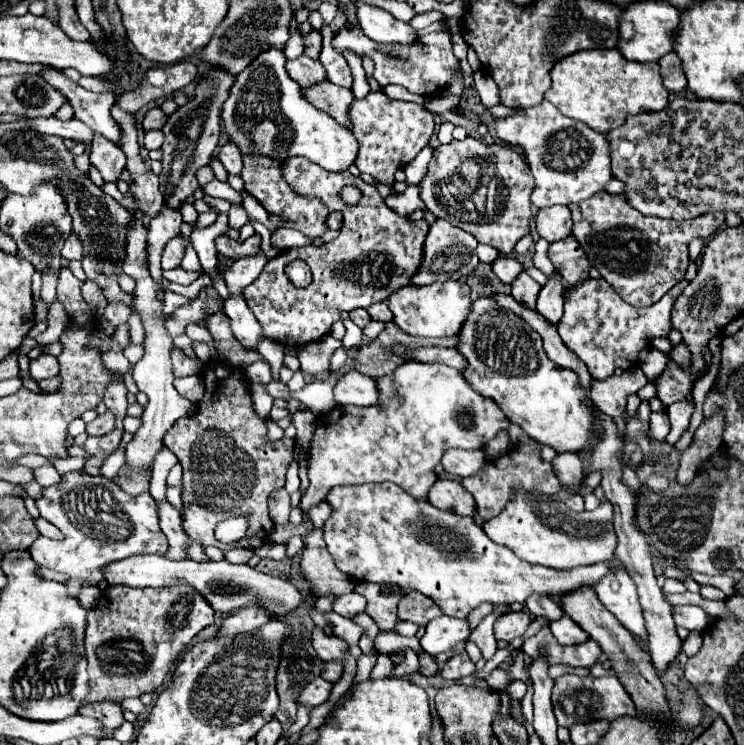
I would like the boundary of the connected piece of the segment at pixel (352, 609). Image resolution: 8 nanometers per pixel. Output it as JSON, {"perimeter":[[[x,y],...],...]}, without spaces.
{"perimeter":[[[350,592],[350,594],[344,594],[344,596],[338,596],[334,600],[334,612],[344,616],[344,618],[350,618],[358,612],[364,612],[364,606],[366,606],[366,598],[362,598],[358,592]]]}

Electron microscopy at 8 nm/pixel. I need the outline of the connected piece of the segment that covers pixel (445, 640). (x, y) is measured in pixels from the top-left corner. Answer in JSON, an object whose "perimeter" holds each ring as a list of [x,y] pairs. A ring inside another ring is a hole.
{"perimeter":[[[440,616],[428,622],[426,626],[426,634],[420,640],[422,648],[432,654],[438,656],[446,650],[450,650],[450,646],[454,646],[460,640],[468,640],[468,636],[472,634],[472,628],[468,624],[468,620],[460,620],[460,618],[452,618],[452,616]]]}

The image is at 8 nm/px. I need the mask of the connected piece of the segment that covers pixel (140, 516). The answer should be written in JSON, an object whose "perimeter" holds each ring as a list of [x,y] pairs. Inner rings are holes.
{"perimeter":[[[68,472],[62,476],[62,482],[50,488],[44,488],[44,496],[36,500],[36,506],[40,510],[40,516],[50,520],[58,530],[64,534],[64,540],[48,540],[48,538],[36,538],[36,542],[30,546],[30,556],[38,566],[52,568],[60,574],[66,574],[68,580],[64,582],[70,598],[78,600],[78,594],[86,586],[98,588],[100,580],[104,580],[102,566],[110,562],[118,562],[122,558],[138,556],[138,554],[166,554],[168,542],[166,534],[162,534],[158,526],[158,504],[150,494],[140,494],[136,498],[122,492],[112,480],[104,476],[90,476],[80,472]]]}

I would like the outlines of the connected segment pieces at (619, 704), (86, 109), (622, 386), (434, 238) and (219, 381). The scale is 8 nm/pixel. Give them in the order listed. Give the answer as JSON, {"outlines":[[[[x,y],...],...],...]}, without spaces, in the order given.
{"outlines":[[[[564,674],[554,680],[552,704],[554,704],[554,714],[556,714],[556,720],[560,726],[572,726],[572,724],[580,724],[580,722],[586,724],[592,720],[612,722],[620,716],[636,716],[634,702],[616,676],[580,678],[574,674]]],[[[60,70],[40,72],[40,74],[42,74],[42,78],[50,86],[54,86],[66,98],[70,98],[72,108],[74,108],[74,118],[82,120],[94,132],[102,134],[104,138],[108,138],[116,146],[120,144],[122,128],[118,126],[118,122],[114,122],[114,118],[110,114],[110,108],[116,102],[114,94],[94,94],[94,92],[88,92],[82,86],[74,84],[72,80],[68,80]]],[[[640,368],[624,370],[622,374],[610,376],[606,380],[592,380],[590,398],[600,412],[608,414],[610,418],[616,418],[624,414],[628,394],[638,392],[646,384],[648,380]]],[[[436,220],[430,226],[430,232],[428,232],[426,242],[424,242],[422,262],[416,270],[416,274],[410,278],[410,284],[424,286],[424,284],[446,282],[446,280],[464,280],[478,264],[476,246],[478,246],[478,242],[472,234],[466,234],[462,228],[450,224],[448,220]]],[[[212,362],[204,370],[204,384],[206,394],[198,404],[198,414],[180,418],[164,438],[166,448],[178,456],[184,468],[182,500],[186,510],[182,514],[182,526],[192,540],[204,546],[222,548],[214,538],[216,524],[230,516],[244,514],[250,520],[250,528],[240,540],[240,546],[258,548],[274,530],[266,498],[272,490],[284,486],[286,468],[292,460],[296,442],[286,436],[276,442],[268,440],[266,424],[252,408],[248,380],[242,368]]]]}

